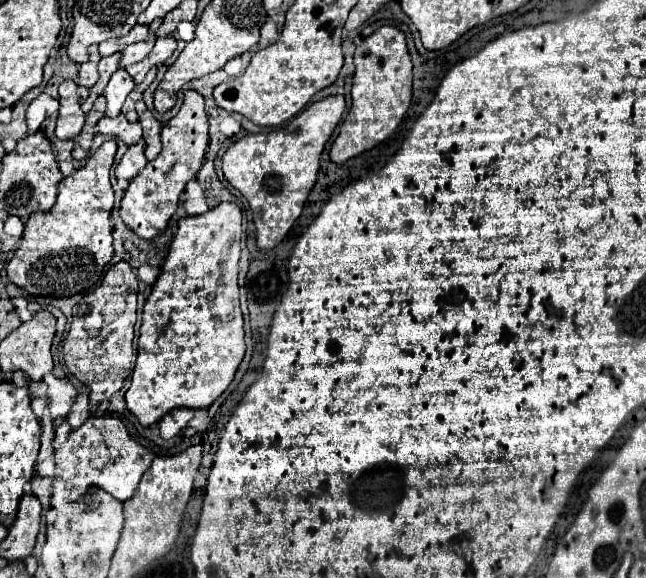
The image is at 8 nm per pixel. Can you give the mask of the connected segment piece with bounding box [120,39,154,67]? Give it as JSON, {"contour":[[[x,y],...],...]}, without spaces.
{"contour":[[[142,41],[142,43],[134,43],[134,45],[128,45],[124,51],[122,51],[122,59],[120,59],[120,67],[128,67],[132,63],[138,63],[142,61],[150,49],[154,47],[154,41]]]}

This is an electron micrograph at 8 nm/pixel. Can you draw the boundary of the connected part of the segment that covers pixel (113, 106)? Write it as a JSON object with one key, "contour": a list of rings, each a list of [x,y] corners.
{"contour":[[[118,69],[118,71],[112,75],[112,79],[110,79],[110,83],[108,83],[106,91],[104,91],[104,97],[108,99],[106,117],[118,117],[118,115],[120,115],[120,109],[122,109],[128,93],[130,93],[132,89],[134,89],[134,81],[132,81],[132,77],[128,75],[128,71],[126,71],[126,69]]]}

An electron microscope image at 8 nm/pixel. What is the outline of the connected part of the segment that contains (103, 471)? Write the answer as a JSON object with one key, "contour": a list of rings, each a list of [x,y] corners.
{"contour":[[[106,415],[90,417],[84,425],[72,429],[68,433],[66,443],[62,443],[62,447],[56,451],[56,457],[58,475],[54,477],[52,487],[62,499],[74,501],[84,495],[90,487],[98,487],[108,491],[112,497],[126,501],[136,491],[144,471],[152,465],[154,453],[136,443],[118,417]]]}

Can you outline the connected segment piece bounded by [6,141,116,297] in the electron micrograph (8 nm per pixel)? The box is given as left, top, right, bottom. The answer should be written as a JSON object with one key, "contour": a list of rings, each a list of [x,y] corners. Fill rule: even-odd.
{"contour":[[[114,141],[102,143],[84,167],[60,181],[56,205],[50,211],[34,211],[28,217],[22,243],[6,267],[6,275],[14,285],[32,295],[70,297],[92,289],[102,279],[102,271],[114,253],[110,227],[110,211],[114,205],[110,169],[114,153]]]}

